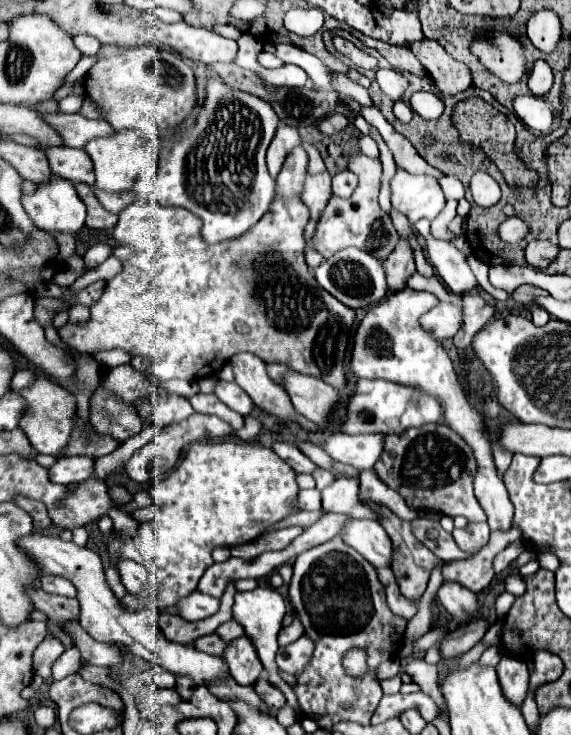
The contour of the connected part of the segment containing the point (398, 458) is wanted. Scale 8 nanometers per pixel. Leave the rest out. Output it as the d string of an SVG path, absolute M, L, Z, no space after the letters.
M424 424L408 428L398 436L388 436L376 474L380 474L380 480L386 486L392 486L392 490L412 506L412 510L434 510L446 516L464 516L468 522L486 520L486 514L472 490L476 458L472 448L450 426Z

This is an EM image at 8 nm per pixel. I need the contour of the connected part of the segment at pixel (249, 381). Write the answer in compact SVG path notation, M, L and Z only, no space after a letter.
M240 352L232 356L228 364L236 374L236 384L252 398L256 406L282 418L284 422L298 424L306 432L320 432L320 426L316 426L314 422L310 422L308 418L304 418L294 410L286 390L270 380L266 364L256 354Z

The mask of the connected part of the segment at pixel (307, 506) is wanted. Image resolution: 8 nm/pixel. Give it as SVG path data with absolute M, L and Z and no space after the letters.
M314 488L314 490L300 490L300 496L298 496L298 504L302 510L320 510L322 504L320 504L320 492Z

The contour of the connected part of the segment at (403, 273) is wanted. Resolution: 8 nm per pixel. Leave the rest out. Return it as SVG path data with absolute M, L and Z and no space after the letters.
M400 238L400 244L396 246L396 250L382 264L384 264L384 272L388 278L388 290L390 292L404 290L408 278L416 272L412 250L410 250L408 242L402 238Z

